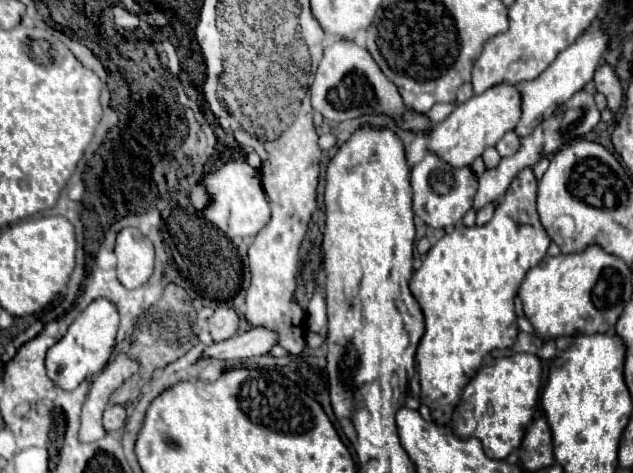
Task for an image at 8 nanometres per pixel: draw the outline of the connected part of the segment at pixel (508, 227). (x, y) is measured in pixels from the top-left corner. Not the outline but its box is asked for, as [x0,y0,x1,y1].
[409,169,551,425]

